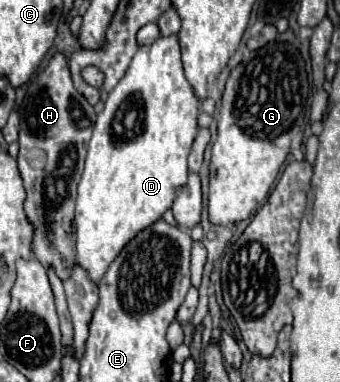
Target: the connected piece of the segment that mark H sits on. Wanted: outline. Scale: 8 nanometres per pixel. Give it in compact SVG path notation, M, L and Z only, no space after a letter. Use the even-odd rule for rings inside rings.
M56 52L42 74L34 74L28 82L24 108L20 110L18 168L28 194L24 210L28 220L34 224L34 256L44 266L54 266L62 280L70 276L76 262L72 234L76 186L84 170L94 120L94 108L72 84L66 56Z

